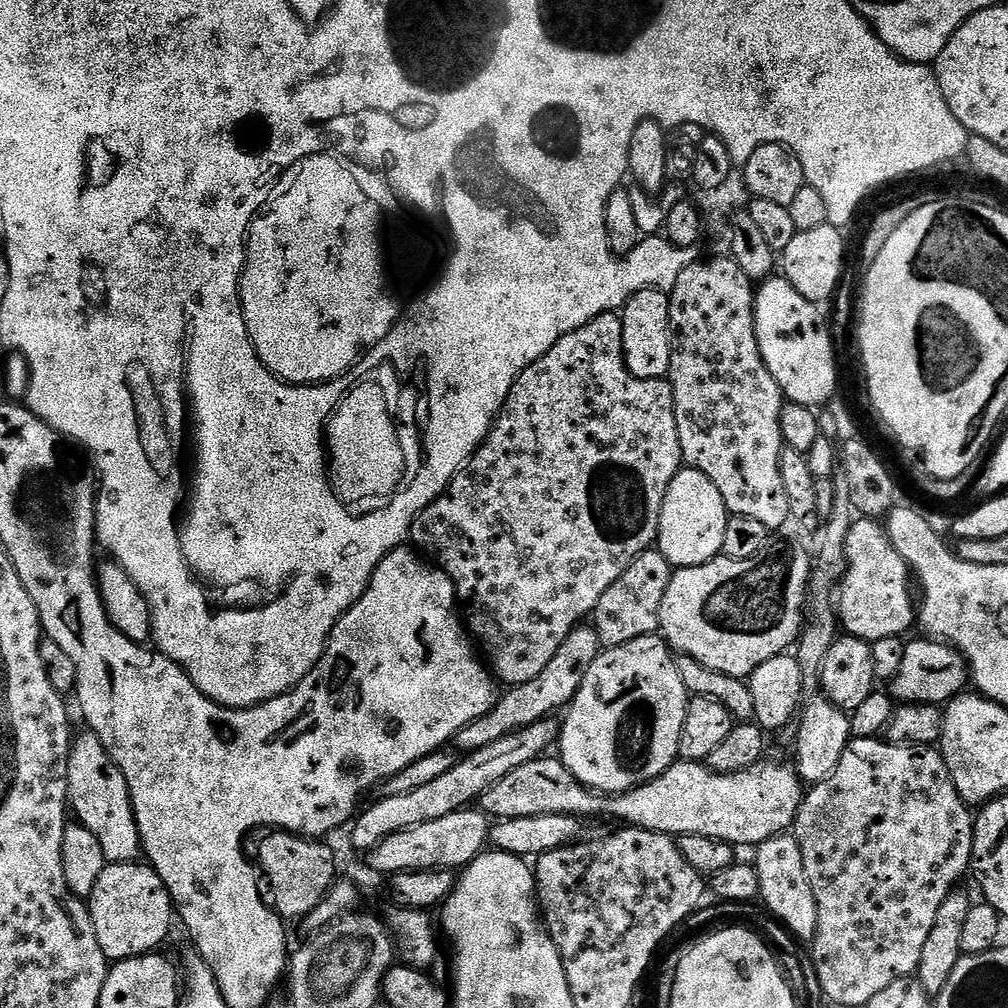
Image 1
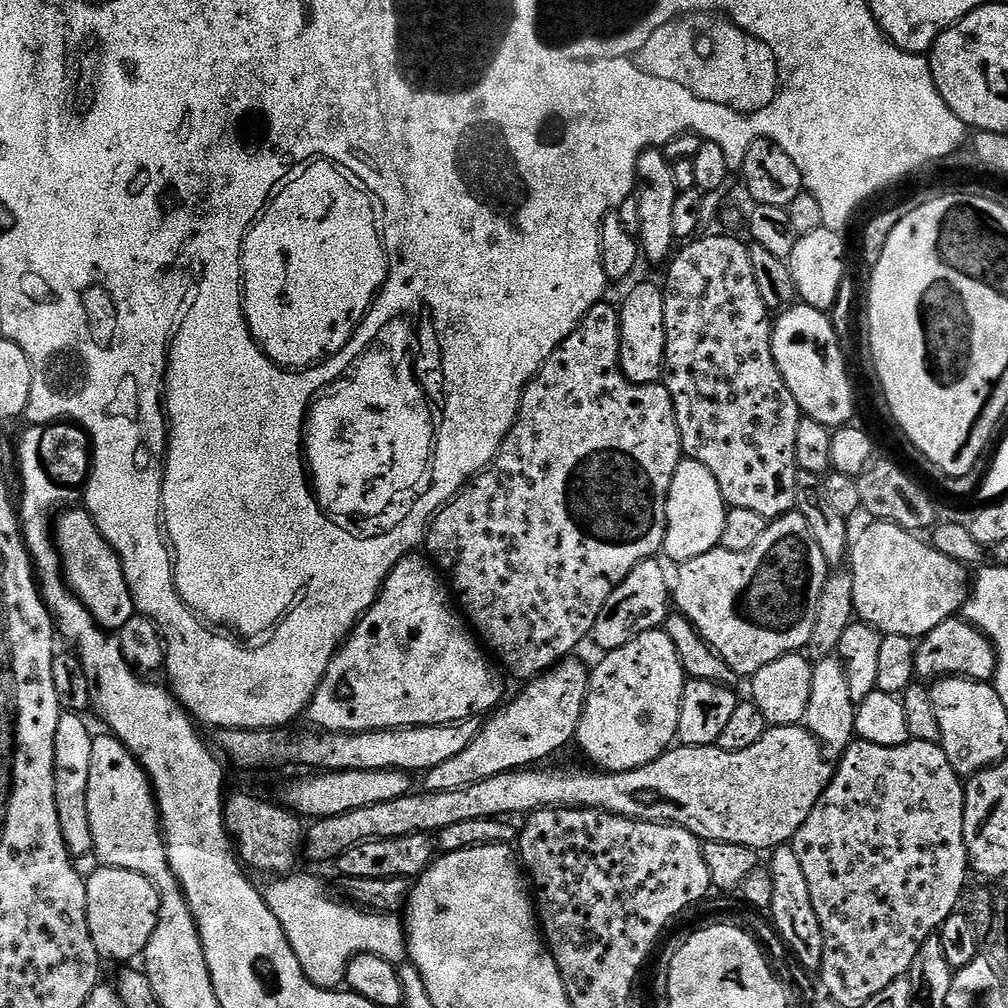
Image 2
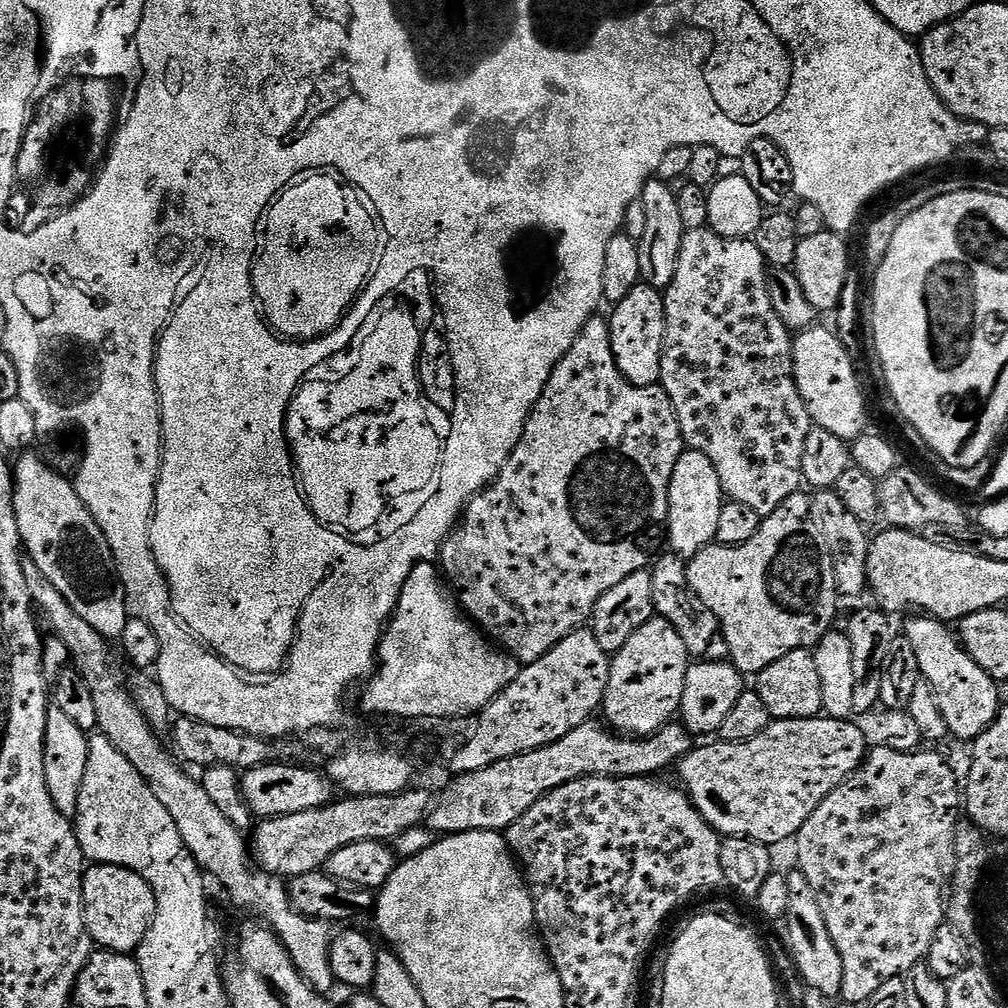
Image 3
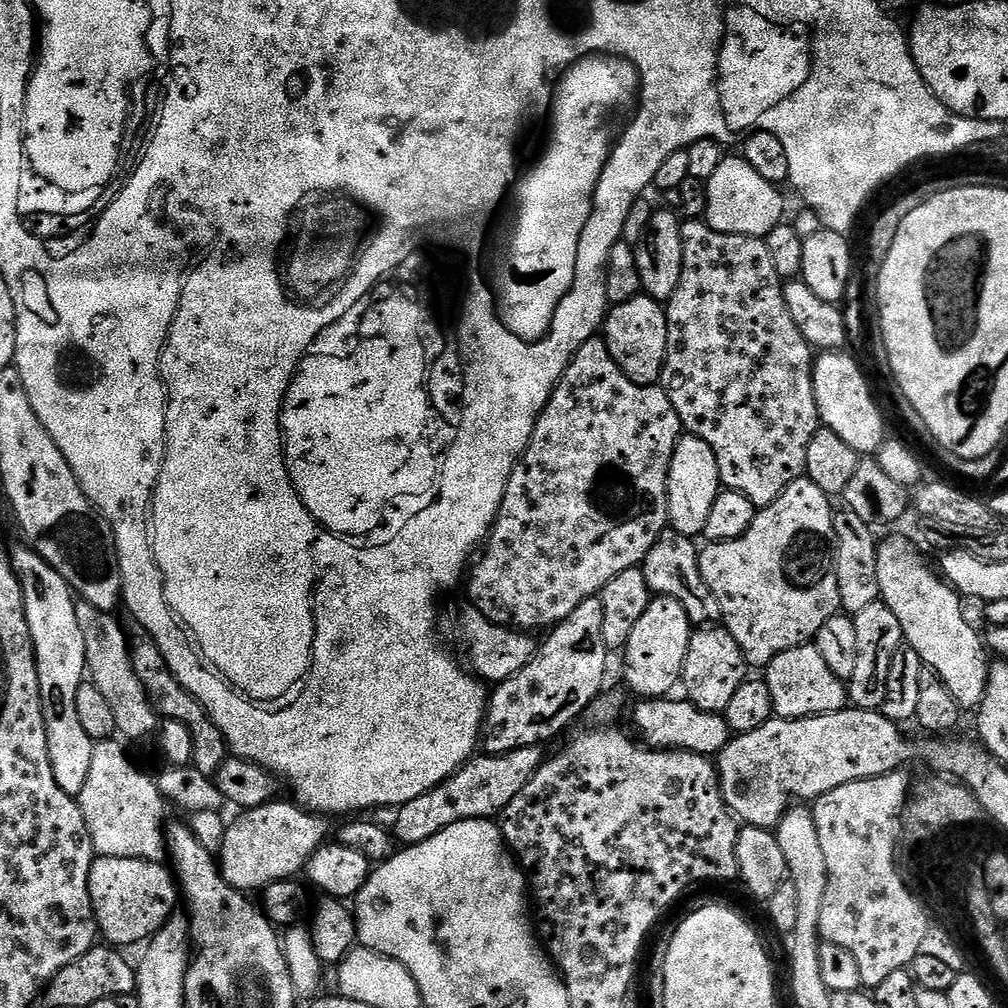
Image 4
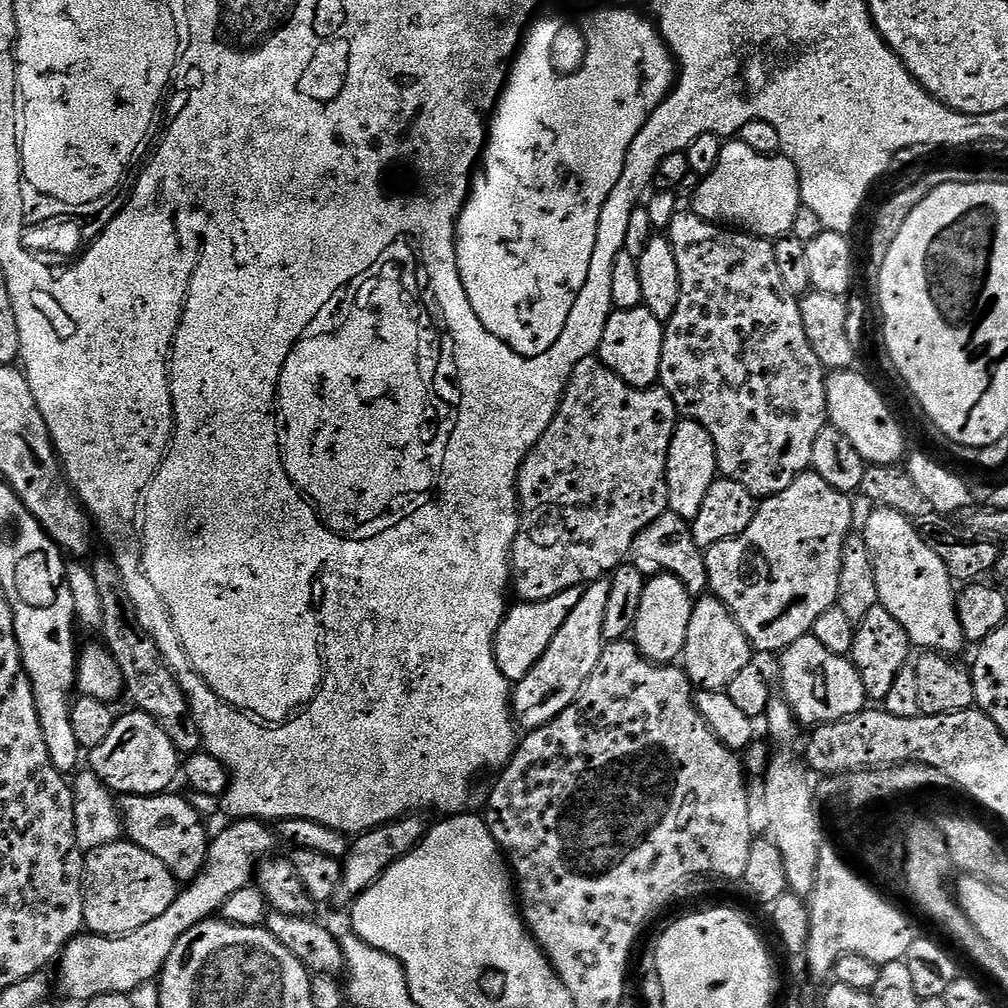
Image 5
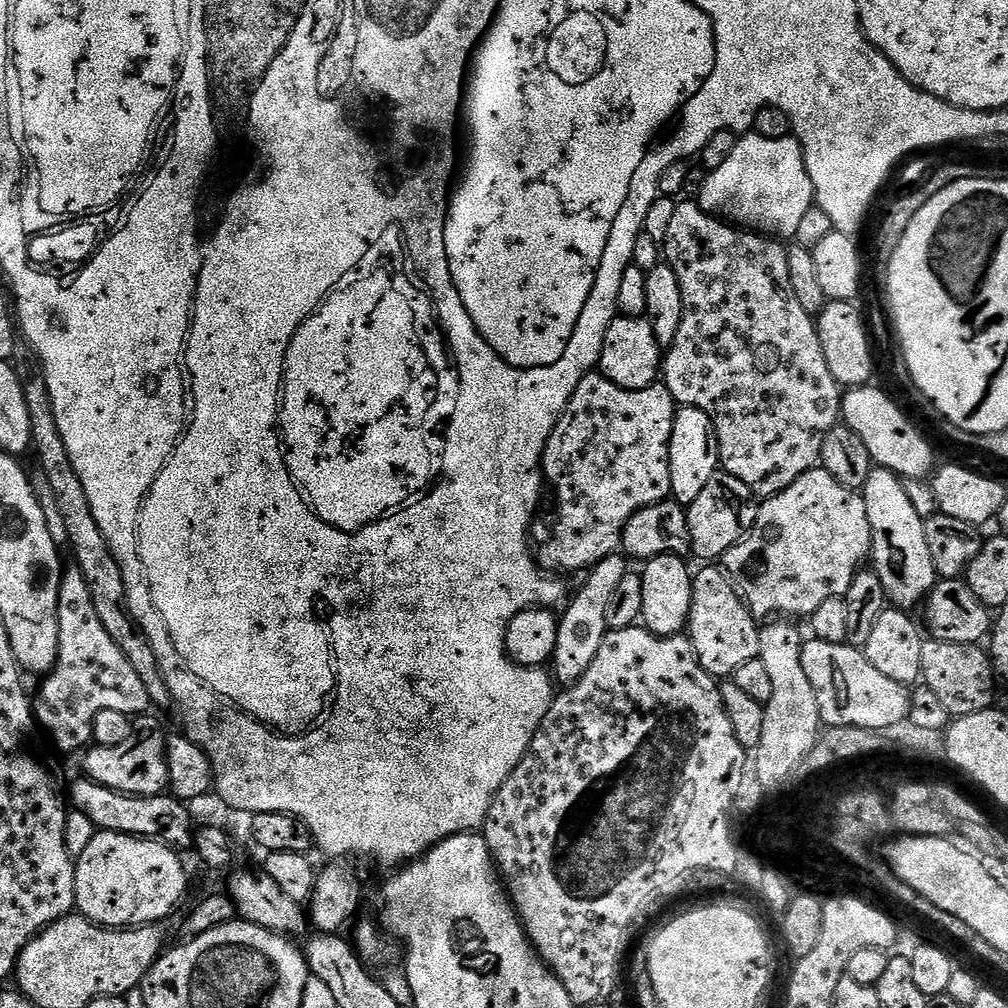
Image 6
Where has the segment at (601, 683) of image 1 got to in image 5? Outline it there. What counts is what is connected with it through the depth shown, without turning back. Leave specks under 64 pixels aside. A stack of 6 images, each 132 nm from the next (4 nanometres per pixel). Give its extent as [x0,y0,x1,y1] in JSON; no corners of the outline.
[630,574,694,665]

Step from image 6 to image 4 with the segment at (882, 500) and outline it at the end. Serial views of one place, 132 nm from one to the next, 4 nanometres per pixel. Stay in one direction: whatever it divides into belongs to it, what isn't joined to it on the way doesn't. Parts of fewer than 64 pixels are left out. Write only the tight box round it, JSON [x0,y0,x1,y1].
[877,536,990,709]

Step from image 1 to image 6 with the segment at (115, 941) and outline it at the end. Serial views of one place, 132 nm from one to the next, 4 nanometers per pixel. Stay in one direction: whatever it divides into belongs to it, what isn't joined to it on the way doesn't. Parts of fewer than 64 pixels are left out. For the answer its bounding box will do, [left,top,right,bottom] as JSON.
[76,831,188,928]

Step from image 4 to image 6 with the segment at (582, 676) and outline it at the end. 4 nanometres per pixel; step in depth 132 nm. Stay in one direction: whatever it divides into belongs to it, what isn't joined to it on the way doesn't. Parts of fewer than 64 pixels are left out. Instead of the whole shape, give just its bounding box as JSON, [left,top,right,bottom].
[550,554,629,685]

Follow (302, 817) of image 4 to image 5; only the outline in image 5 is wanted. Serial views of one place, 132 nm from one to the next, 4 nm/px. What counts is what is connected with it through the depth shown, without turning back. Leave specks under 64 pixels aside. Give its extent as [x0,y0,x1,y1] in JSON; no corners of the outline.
[54,820,277,1002]

